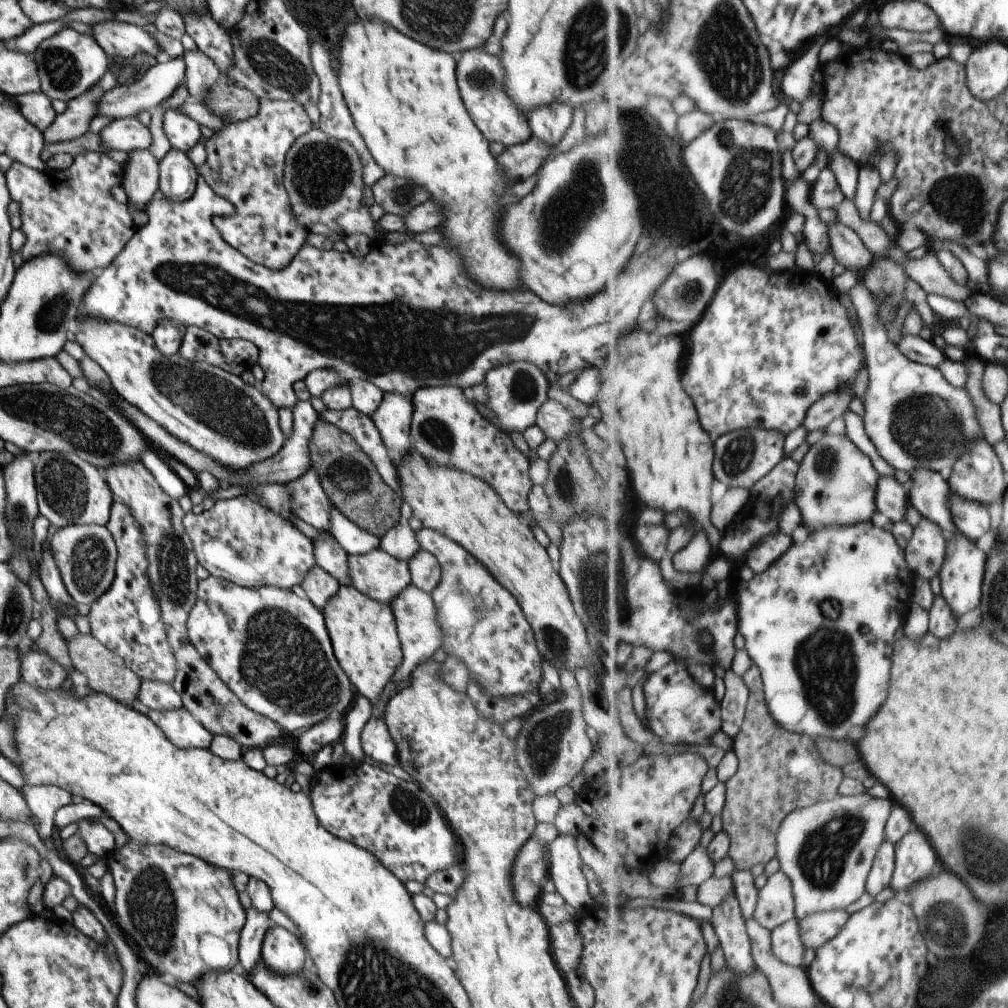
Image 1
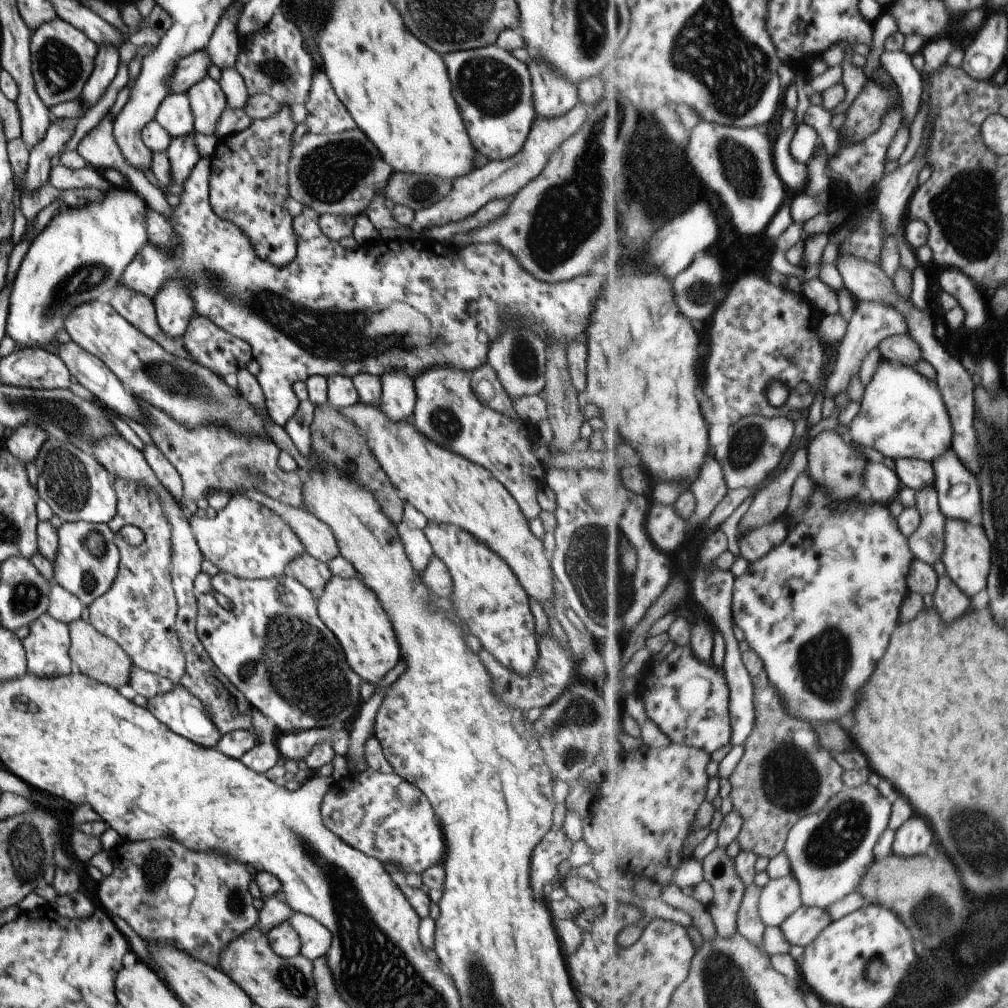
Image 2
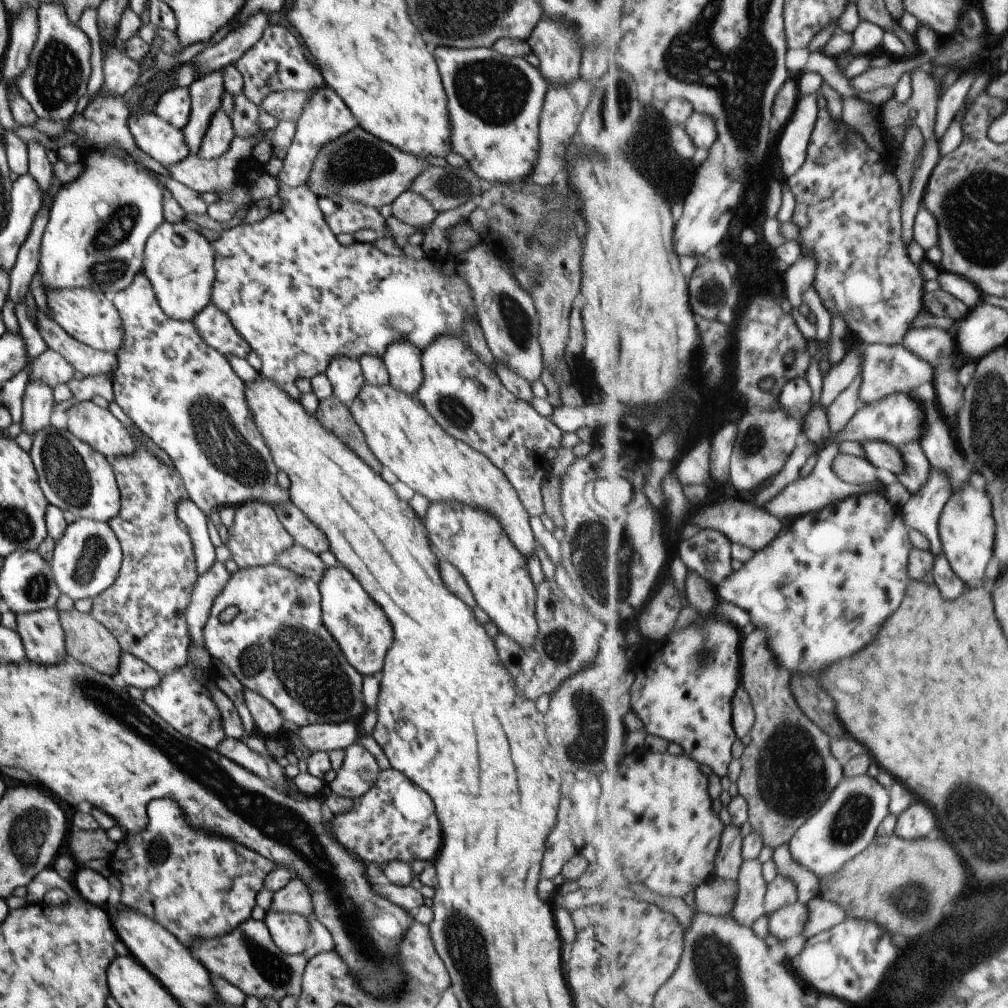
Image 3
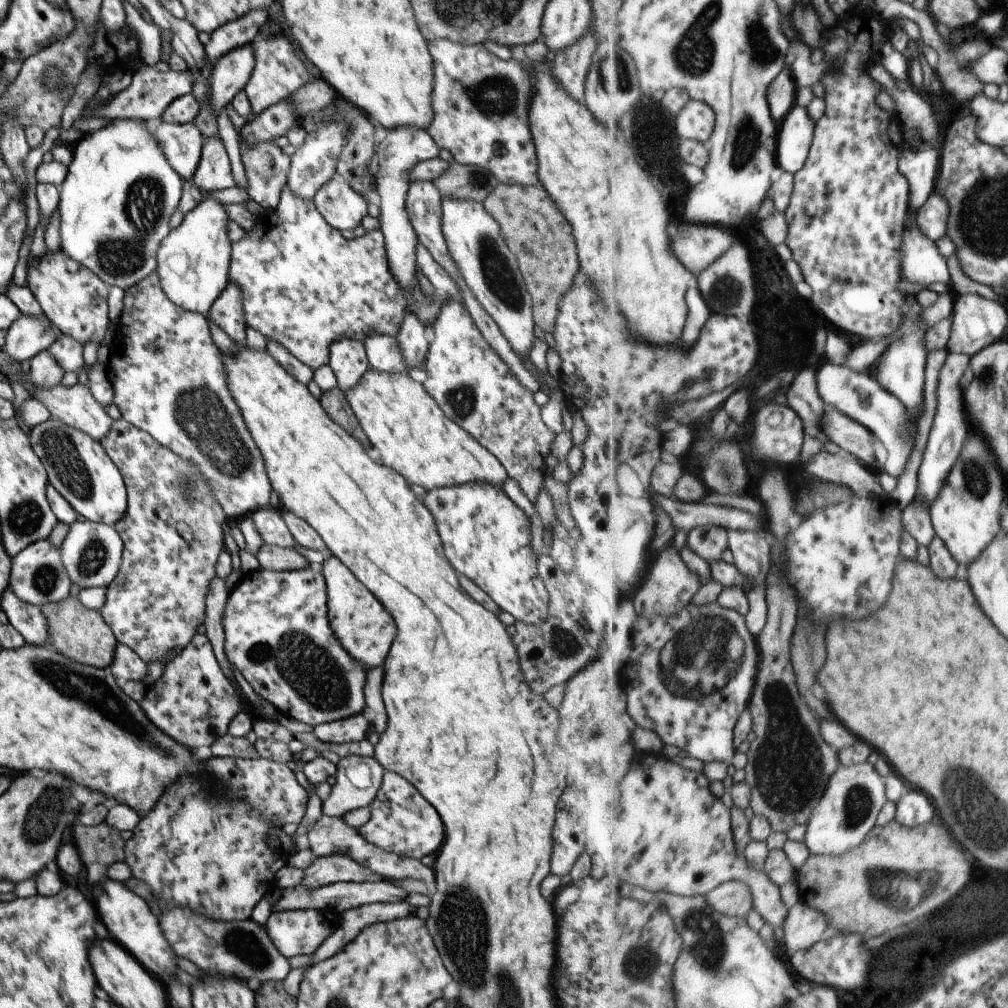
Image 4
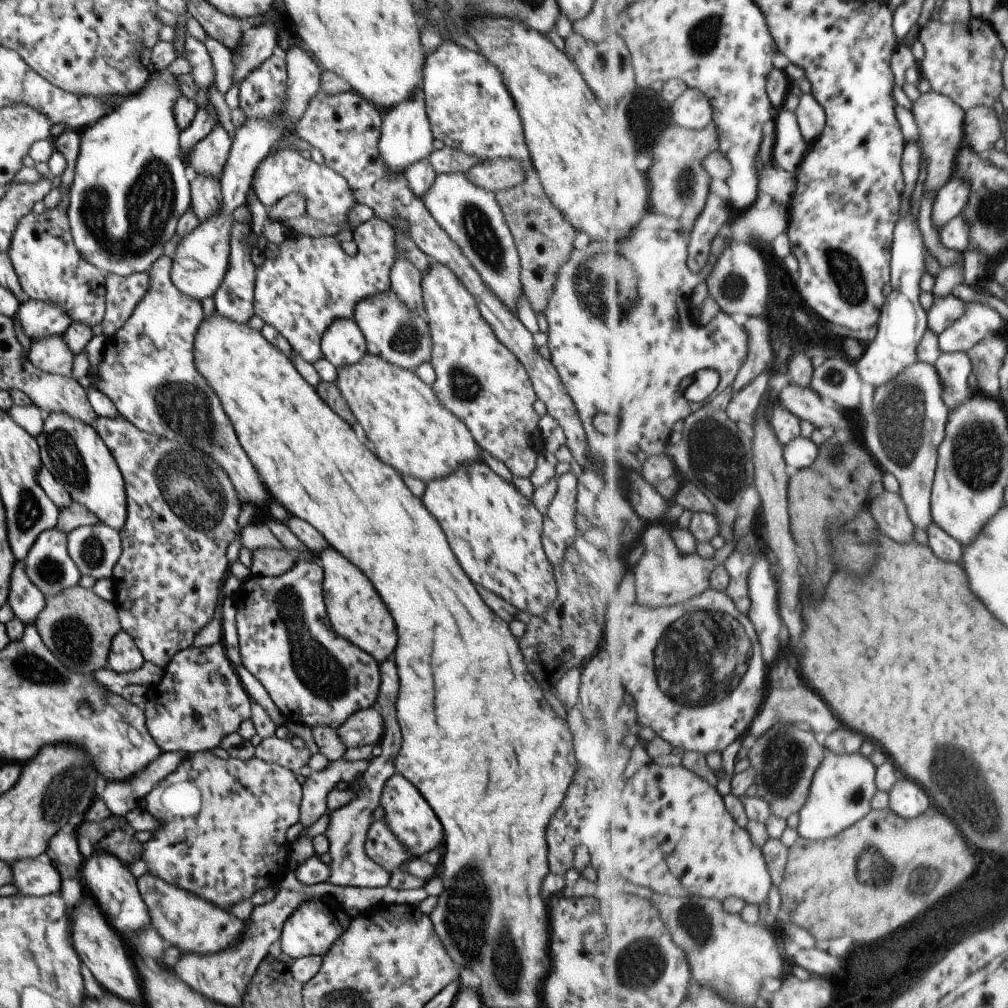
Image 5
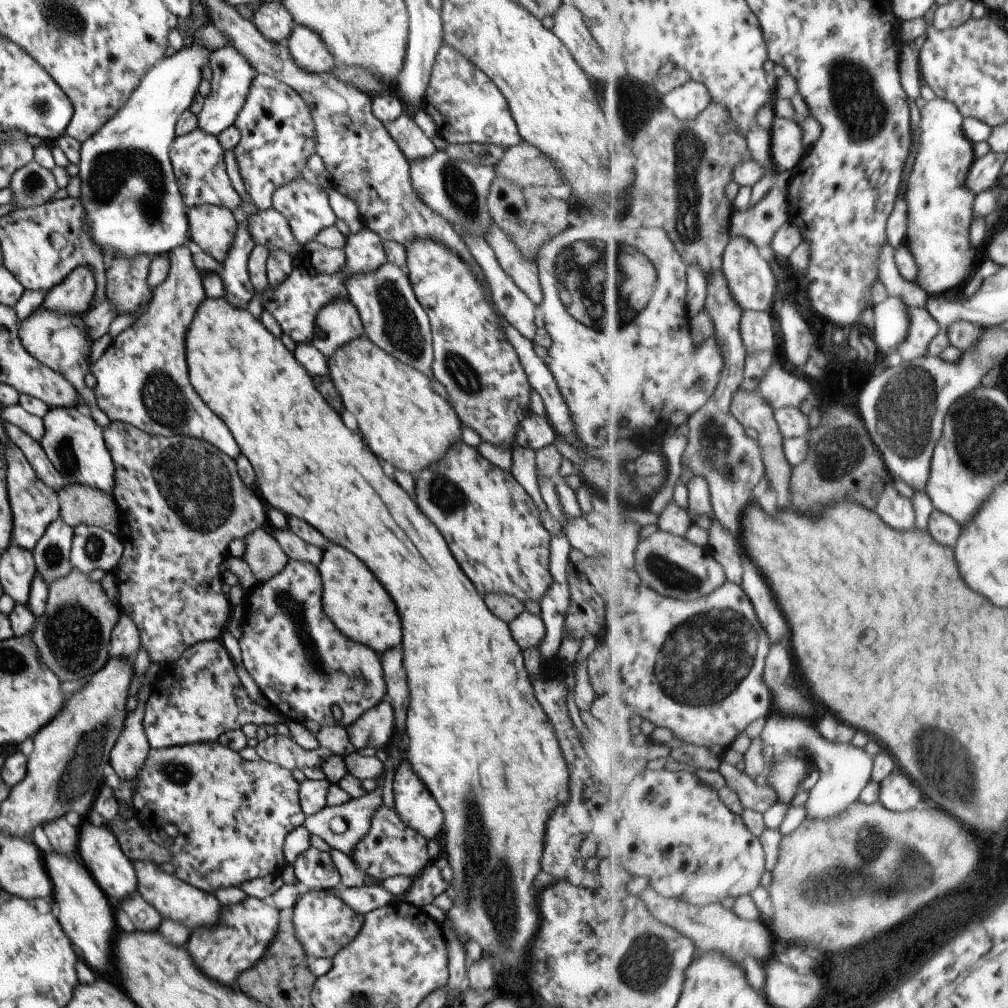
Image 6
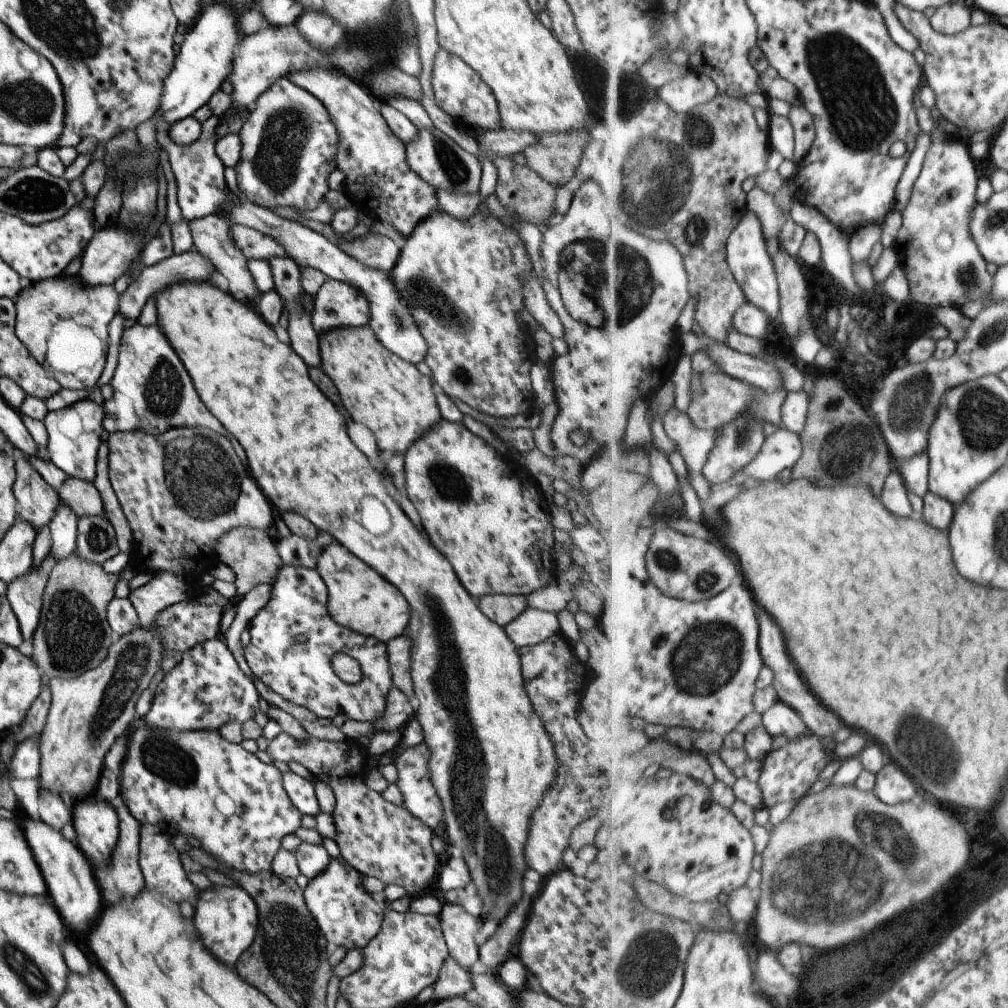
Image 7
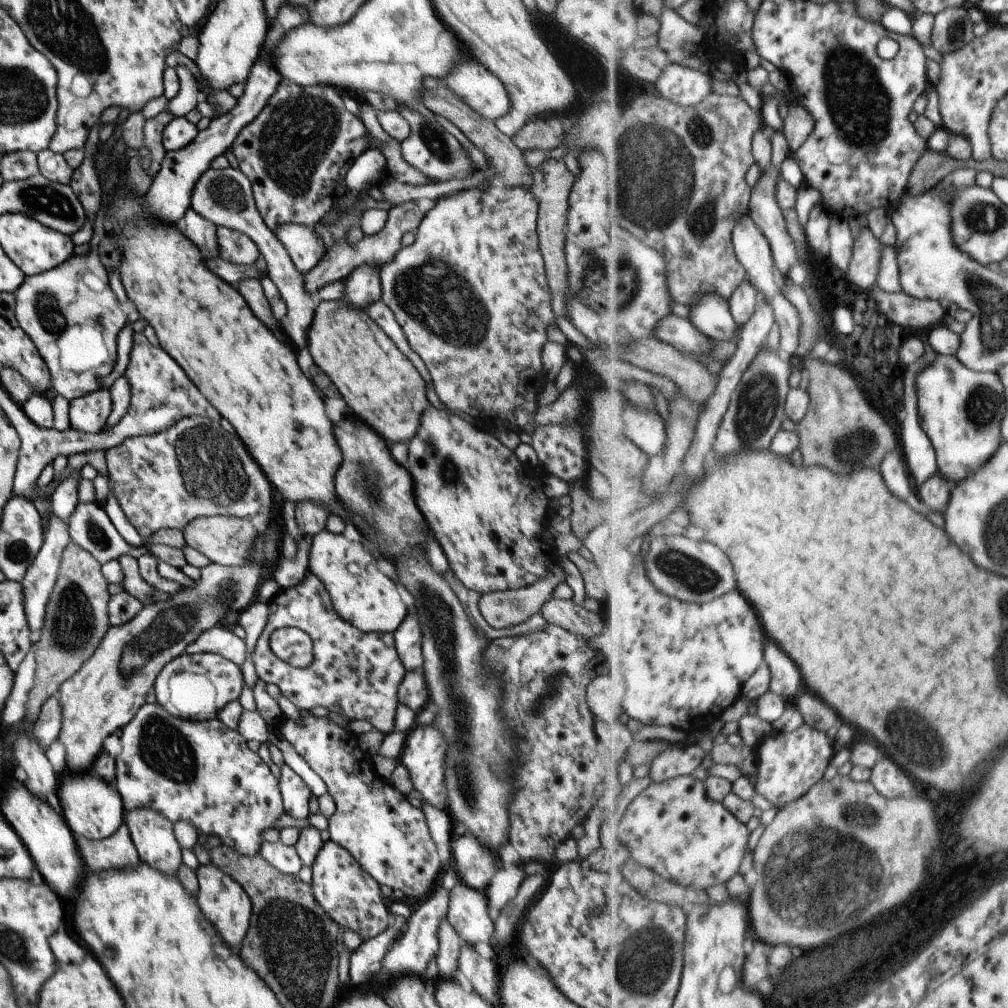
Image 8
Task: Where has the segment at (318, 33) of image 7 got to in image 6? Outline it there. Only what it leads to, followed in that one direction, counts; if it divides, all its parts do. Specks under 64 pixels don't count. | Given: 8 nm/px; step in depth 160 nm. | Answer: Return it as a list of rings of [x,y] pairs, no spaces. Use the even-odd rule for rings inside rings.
[[[297,26],[287,38],[287,50],[300,69],[310,73],[335,72],[333,56],[321,38],[305,26]]]

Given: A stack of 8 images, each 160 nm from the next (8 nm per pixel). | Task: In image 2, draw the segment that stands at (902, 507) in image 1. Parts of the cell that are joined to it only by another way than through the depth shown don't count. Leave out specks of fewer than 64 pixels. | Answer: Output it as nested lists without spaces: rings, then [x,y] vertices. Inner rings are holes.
[[[867,460],[862,481],[876,503],[889,504],[896,500],[902,481],[898,474],[883,462]]]

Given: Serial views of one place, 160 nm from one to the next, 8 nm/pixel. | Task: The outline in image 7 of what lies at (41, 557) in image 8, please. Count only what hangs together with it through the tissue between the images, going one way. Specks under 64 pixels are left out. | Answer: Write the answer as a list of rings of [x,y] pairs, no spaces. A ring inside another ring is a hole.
[[[47,553],[40,565],[32,564],[28,573],[22,574],[6,586],[4,596],[16,616],[23,640],[29,640],[35,632],[42,594],[54,564],[52,554]]]

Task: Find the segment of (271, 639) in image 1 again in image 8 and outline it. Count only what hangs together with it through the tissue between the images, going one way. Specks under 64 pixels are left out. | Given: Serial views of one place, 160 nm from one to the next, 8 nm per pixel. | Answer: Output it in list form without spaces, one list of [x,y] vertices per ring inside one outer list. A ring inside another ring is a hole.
[[[313,573],[304,576],[291,588],[279,589],[265,604],[268,606],[268,619],[255,641],[252,652],[256,678],[261,679],[265,684],[275,684],[279,687],[281,695],[287,697],[299,711],[305,712],[315,708],[315,706],[321,706],[321,708],[327,708],[331,712],[337,712],[348,721],[366,720],[382,735],[389,733],[394,725],[395,708],[397,708],[398,703],[396,692],[406,673],[396,653],[392,633],[363,632],[356,629],[350,622],[344,621],[335,612],[325,587]],[[283,627],[298,628],[311,639],[312,663],[307,668],[298,669],[289,666],[271,652],[269,635],[275,629]]]

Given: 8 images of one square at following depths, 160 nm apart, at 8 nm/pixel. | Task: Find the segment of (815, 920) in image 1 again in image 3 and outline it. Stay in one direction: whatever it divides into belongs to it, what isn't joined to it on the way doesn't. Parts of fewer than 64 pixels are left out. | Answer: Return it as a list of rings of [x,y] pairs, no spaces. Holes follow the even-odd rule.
[[[795,903],[778,908],[767,916],[770,934],[779,940],[785,940],[802,934],[808,919],[808,906],[805,903]]]

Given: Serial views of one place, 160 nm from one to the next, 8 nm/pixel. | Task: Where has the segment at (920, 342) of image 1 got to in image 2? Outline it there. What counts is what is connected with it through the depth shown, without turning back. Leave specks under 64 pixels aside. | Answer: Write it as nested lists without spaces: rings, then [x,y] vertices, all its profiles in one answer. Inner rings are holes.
[[[909,334],[893,335],[887,337],[878,346],[881,356],[893,363],[913,366],[919,361],[925,361],[922,358],[922,352],[916,340],[913,340]]]

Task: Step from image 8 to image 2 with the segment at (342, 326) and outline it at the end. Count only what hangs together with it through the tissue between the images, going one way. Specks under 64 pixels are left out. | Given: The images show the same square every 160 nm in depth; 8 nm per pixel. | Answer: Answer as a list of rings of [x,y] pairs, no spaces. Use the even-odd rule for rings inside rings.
[[[358,400],[352,405],[340,406],[335,410],[342,419],[351,421],[359,428],[368,449],[387,475],[389,482],[398,490],[403,502],[408,502],[419,510],[427,522],[454,524],[472,534],[478,541],[485,543],[507,563],[511,572],[525,589],[528,598],[539,601],[541,606],[545,603],[552,606],[553,583],[551,581],[550,555],[541,546],[541,541],[529,531],[528,519],[523,516],[515,499],[488,470],[424,437],[412,422],[392,421],[379,408],[379,404],[365,404]]]

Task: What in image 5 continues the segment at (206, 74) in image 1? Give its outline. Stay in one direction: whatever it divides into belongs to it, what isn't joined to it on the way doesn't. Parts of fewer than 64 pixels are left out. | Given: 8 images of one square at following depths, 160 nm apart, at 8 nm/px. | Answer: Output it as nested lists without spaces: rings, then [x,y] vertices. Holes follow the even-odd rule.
[[[200,175],[190,182],[190,208],[199,223],[217,213],[220,208],[221,195],[218,182],[219,179],[215,181]]]

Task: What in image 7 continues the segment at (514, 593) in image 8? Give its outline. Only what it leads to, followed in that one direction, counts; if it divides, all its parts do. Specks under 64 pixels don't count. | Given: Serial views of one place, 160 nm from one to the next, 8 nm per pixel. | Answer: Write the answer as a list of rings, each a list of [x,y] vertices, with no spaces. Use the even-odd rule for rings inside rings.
[[[485,595],[475,602],[479,602],[479,610],[501,628],[528,606],[523,595]]]

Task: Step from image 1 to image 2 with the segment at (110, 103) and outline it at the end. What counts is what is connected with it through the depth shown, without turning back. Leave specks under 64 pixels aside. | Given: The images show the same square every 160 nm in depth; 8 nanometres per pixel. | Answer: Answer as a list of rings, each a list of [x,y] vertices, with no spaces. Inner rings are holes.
[[[205,49],[183,57],[174,68],[169,93],[185,93],[195,83],[205,79],[210,64],[212,62]]]

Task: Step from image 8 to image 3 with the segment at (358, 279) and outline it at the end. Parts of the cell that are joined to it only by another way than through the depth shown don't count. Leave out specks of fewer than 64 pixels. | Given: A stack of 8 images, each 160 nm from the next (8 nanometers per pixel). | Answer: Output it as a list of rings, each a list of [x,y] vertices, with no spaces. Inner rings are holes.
[[[345,355],[332,358],[324,373],[332,386],[332,394],[345,406],[365,383],[358,358]]]

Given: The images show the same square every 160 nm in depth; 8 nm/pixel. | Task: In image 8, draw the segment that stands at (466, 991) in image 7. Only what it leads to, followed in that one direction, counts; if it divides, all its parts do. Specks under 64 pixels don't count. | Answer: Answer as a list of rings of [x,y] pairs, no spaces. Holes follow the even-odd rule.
[[[443,917],[436,928],[438,949],[435,962],[438,968],[437,978],[452,978],[459,968],[458,952],[460,949],[460,938],[452,927],[452,924]]]

